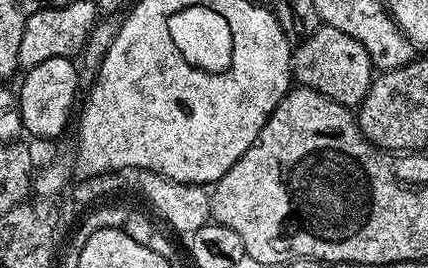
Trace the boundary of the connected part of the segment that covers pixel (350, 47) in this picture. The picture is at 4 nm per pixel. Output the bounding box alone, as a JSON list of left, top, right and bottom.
[290,26,376,109]

